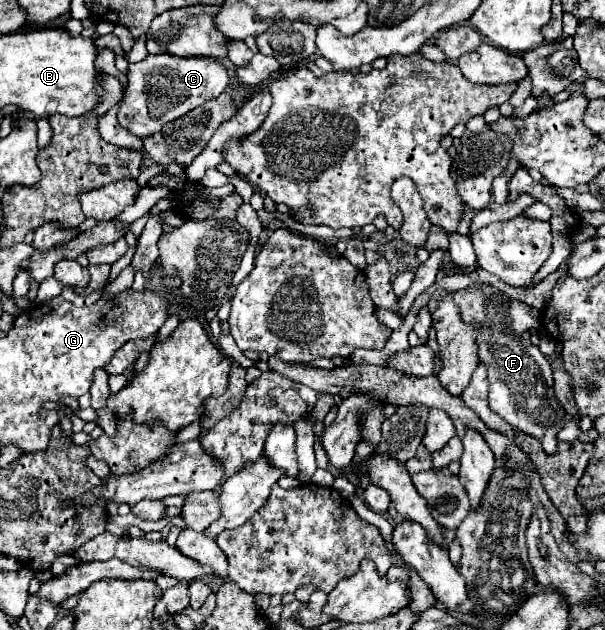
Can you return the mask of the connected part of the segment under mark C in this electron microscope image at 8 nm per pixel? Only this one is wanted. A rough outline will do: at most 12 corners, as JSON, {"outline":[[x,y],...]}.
{"outline":[[212,57],[130,63],[118,123],[144,139],[226,91]]}

